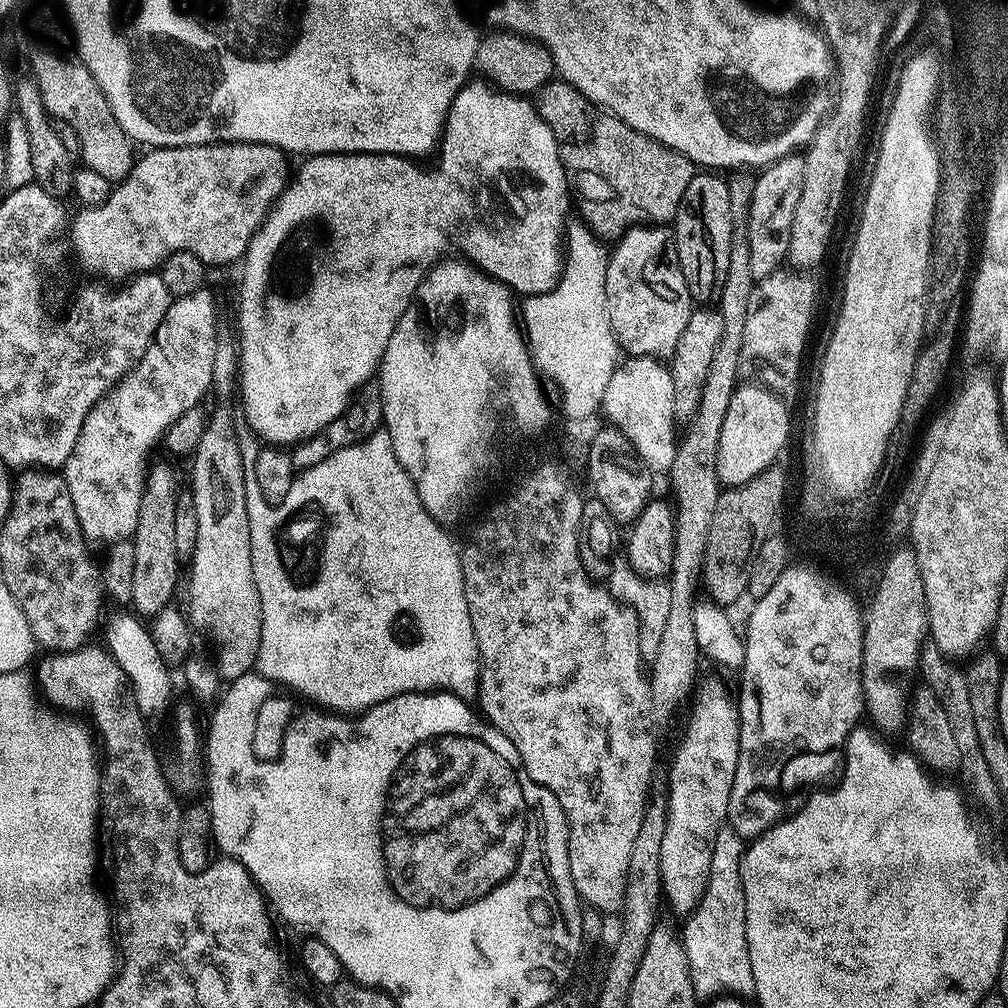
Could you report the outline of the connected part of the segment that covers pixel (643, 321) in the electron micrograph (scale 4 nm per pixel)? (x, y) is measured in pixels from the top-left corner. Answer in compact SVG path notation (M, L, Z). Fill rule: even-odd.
M641 226L620 237L608 258L606 306L616 342L629 357L672 357L692 317L694 301L678 262L671 227Z

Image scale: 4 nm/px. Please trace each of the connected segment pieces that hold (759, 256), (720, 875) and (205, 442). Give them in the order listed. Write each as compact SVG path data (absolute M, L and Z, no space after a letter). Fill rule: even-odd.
M793 154L790 156L784 156L781 160L773 160L771 164L767 165L763 169L764 173L759 173L756 176L756 185L754 186L754 196L753 201L750 202L749 206L749 218L748 218L748 228L749 228L749 242L750 242L750 267L753 271L753 278L756 282L765 280L770 274L781 271L782 265L787 261L788 258L788 246L790 244L790 230L788 229L794 222L794 210L798 210L798 198L802 198L802 178L806 174L806 166L804 165L804 157L800 154Z
M730 826L720 829L714 842L710 878L704 897L687 919L684 934L682 932L692 989L700 998L745 998L751 997L756 990L746 934L746 898L742 875L745 851L745 837L739 836Z
M220 408L212 417L207 417L200 433L200 441L196 443L196 451L191 453L192 460L192 485L190 491L194 498L194 510L198 514L198 538L196 539L196 549L190 561L192 573L188 576L188 608L186 607L186 619L193 633L205 636L214 647L217 648L216 662L214 669L219 679L224 682L231 682L249 675L255 669L258 658L258 646L262 642L262 606L258 598L258 586L254 586L254 570L252 569L252 559L250 558L250 522L246 514L246 490L244 489L244 463L242 454L239 453L239 442L236 434L236 424L232 416L226 409Z

